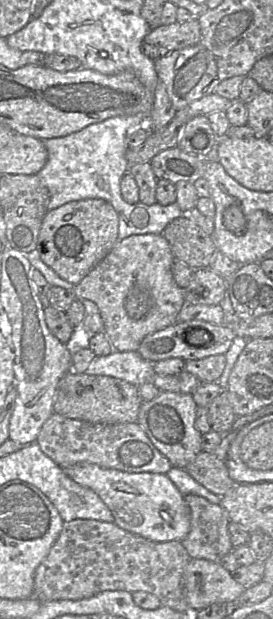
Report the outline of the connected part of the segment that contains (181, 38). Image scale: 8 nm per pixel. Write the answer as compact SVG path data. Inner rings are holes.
M197 19L184 23L152 26L144 37L141 50L152 60L157 60L169 53L191 47L201 40L201 27Z

